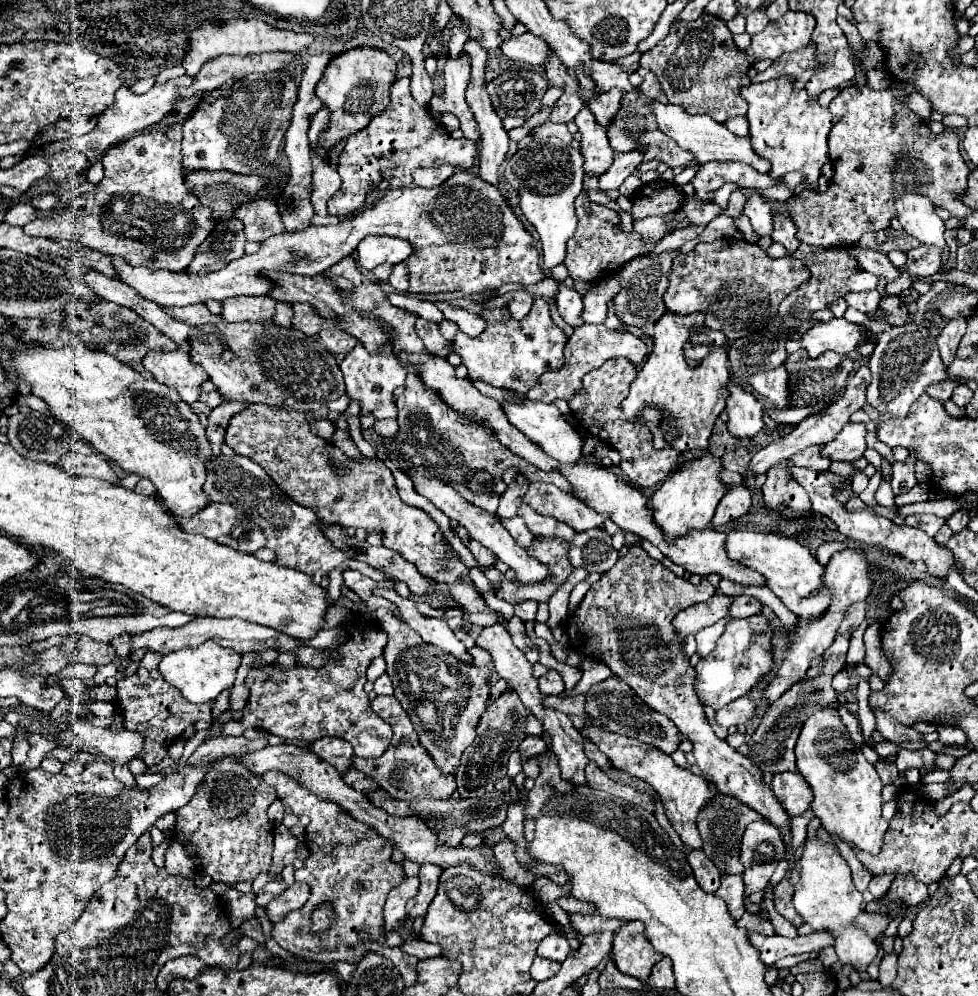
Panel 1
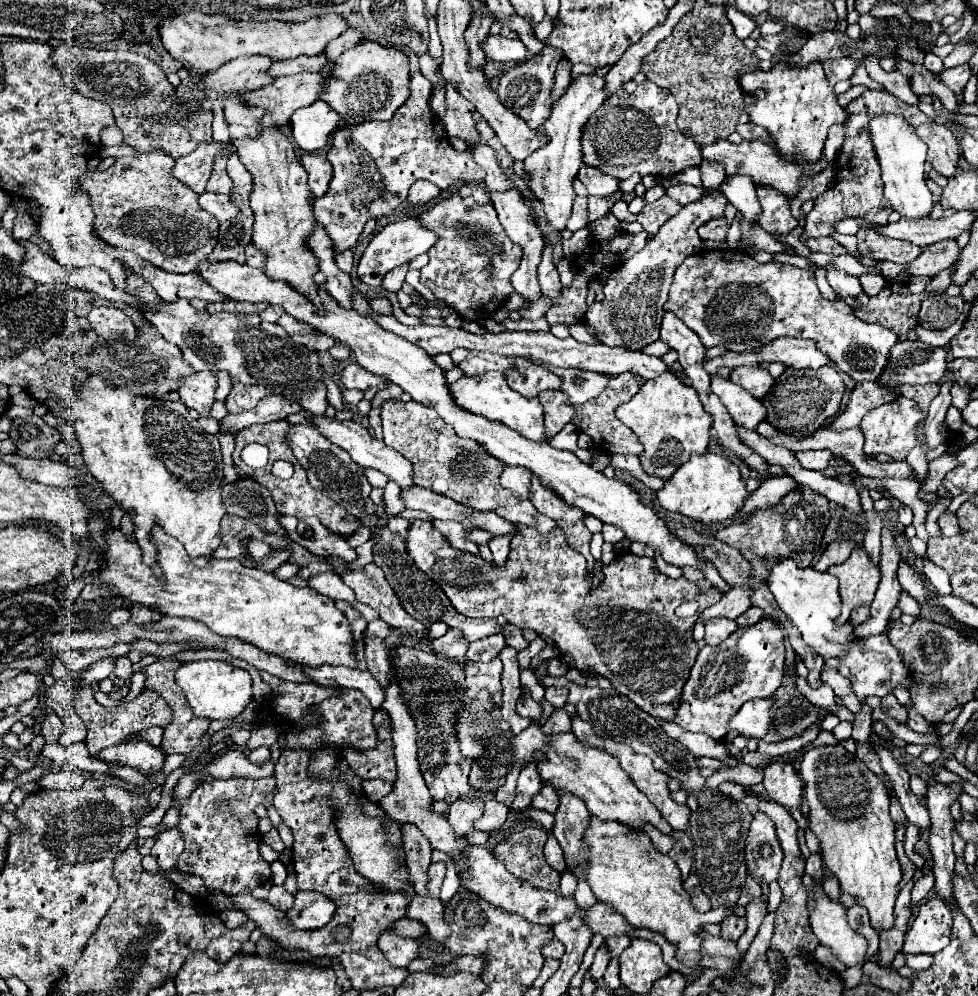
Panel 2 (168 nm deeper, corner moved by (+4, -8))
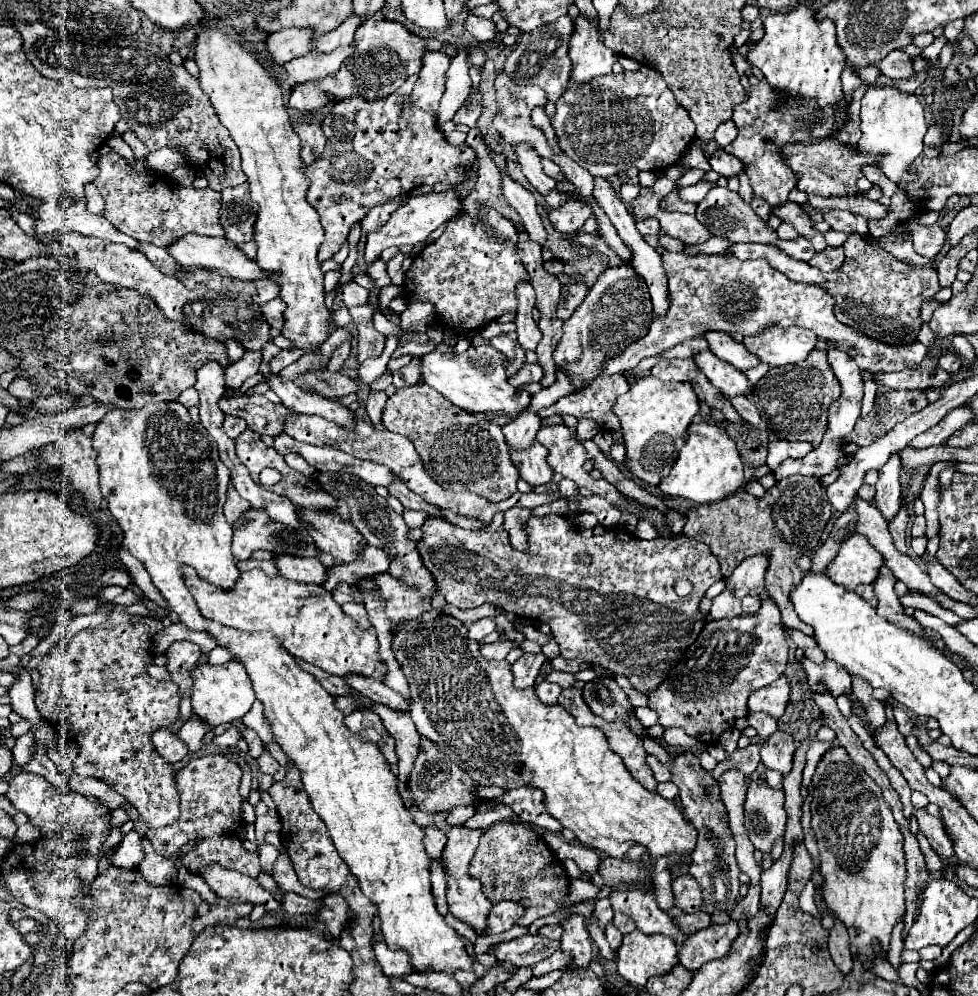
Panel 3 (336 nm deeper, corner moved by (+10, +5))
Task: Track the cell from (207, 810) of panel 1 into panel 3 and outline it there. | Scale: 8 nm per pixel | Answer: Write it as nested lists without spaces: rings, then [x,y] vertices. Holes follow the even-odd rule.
[[[205,755],[191,759],[183,769],[175,775],[177,791],[181,797],[181,817],[171,827],[147,831],[145,835],[151,839],[153,849],[159,855],[173,857],[189,871],[197,873],[199,867],[211,867],[211,863],[219,863],[221,867],[245,873],[249,877],[257,877],[261,873],[259,855],[251,853],[243,847],[241,839],[241,795],[239,795],[239,781],[241,769],[237,763],[225,759],[223,755]],[[197,841],[197,845],[183,853],[181,847]]]

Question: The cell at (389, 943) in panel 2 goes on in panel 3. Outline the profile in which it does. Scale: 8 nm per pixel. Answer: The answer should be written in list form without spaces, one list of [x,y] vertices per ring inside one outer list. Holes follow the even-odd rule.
[[[375,943],[375,957],[383,969],[383,973],[391,979],[401,979],[403,975],[411,973],[411,957],[405,951],[391,951],[387,943]]]

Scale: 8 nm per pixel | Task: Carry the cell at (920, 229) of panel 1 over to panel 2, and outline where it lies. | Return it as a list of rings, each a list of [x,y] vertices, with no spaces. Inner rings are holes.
[[[895,114],[887,116],[875,116],[869,122],[869,138],[873,142],[873,150],[877,154],[881,176],[885,184],[885,198],[889,204],[907,218],[927,218],[933,202],[931,202],[931,190],[927,188],[927,182],[923,178],[923,164],[927,158],[927,144],[915,134],[915,128],[903,118]]]

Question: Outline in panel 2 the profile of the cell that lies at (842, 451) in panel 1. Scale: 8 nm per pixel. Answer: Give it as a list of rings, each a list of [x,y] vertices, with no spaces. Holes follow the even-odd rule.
[[[809,450],[809,452],[795,452],[793,454],[803,468],[807,470],[817,470],[821,472],[825,468],[825,464],[829,464],[831,460],[831,452],[829,450]]]

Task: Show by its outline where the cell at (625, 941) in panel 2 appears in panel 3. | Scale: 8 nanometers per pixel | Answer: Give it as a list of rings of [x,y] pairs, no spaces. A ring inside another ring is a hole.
[[[615,913],[613,923],[615,923],[615,927],[617,927],[617,929],[619,929],[623,935],[635,929],[635,923],[633,923],[631,919],[627,919],[627,915],[621,915],[621,913]]]

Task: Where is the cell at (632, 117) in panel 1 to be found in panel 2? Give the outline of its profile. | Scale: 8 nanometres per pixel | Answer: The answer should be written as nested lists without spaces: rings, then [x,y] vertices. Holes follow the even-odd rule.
[[[645,80],[635,92],[613,92],[583,126],[581,150],[583,164],[599,168],[617,180],[627,180],[633,172],[657,178],[673,178],[675,174],[701,164],[701,146],[693,138],[685,138],[675,124],[677,102],[667,88]]]

